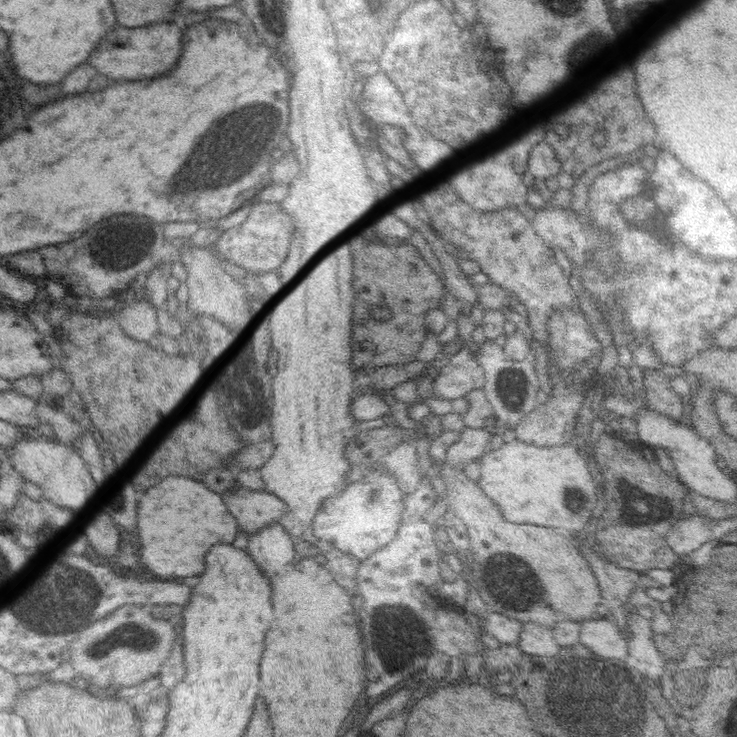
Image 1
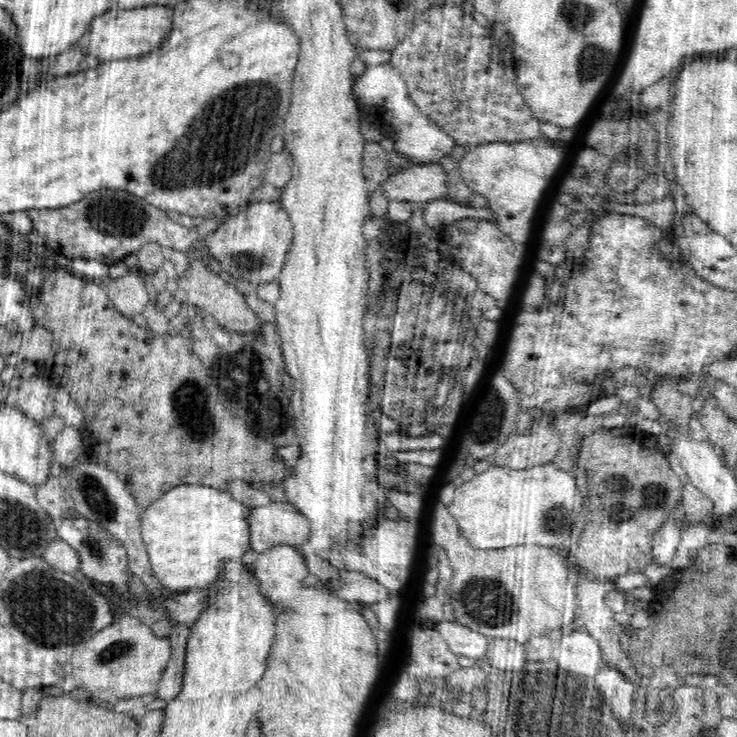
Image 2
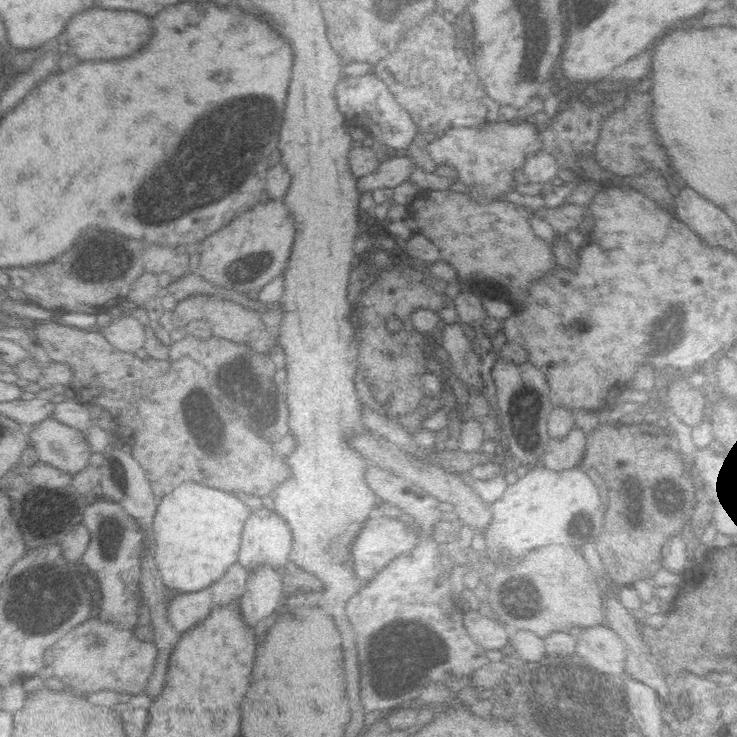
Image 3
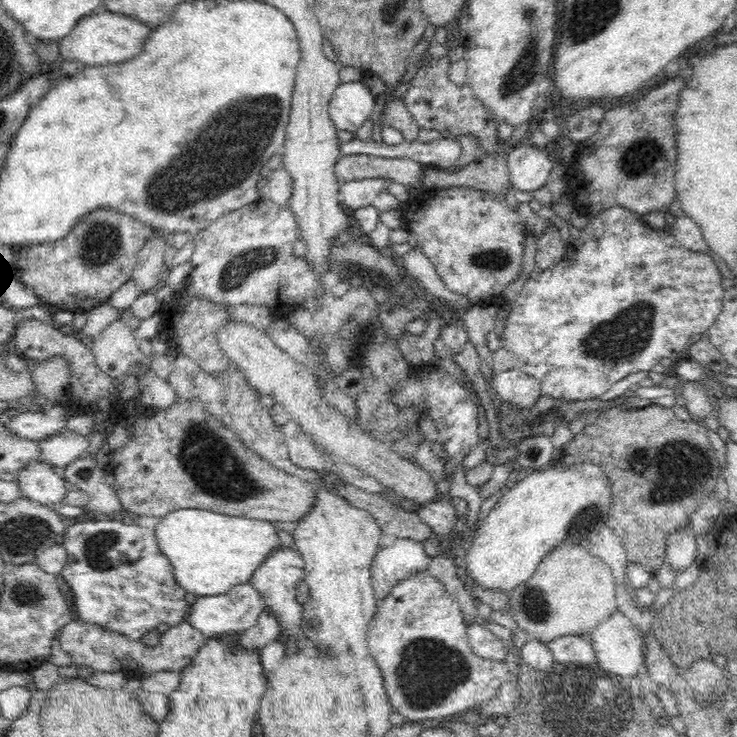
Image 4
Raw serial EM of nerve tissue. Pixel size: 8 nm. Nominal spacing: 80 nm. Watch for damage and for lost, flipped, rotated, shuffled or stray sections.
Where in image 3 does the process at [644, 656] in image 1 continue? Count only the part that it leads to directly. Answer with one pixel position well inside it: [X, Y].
[644, 706]

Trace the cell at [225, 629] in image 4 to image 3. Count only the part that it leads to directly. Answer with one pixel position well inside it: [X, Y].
[184, 611]

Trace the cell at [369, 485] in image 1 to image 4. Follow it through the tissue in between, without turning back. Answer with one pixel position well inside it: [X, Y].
[405, 559]

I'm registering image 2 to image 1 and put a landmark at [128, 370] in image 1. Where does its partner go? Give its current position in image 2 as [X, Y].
[110, 337]

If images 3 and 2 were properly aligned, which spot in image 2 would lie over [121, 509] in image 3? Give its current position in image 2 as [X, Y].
[102, 525]

